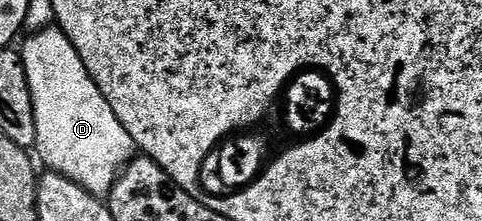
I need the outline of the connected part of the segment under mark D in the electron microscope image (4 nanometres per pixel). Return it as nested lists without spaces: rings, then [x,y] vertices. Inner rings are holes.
[[[59,26],[46,27],[25,39],[21,54],[35,106],[37,137],[33,151],[38,162],[44,163],[48,172],[69,177],[91,195],[110,196],[119,172],[136,158],[133,137],[117,121],[117,113],[89,77],[73,41]]]

